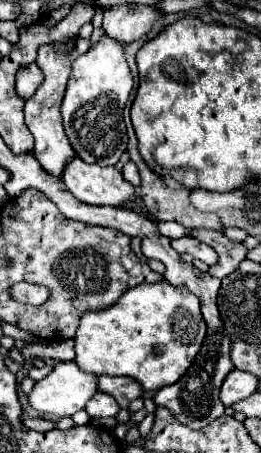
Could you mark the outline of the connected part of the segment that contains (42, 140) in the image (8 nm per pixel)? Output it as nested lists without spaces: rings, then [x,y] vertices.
[[[79,36],[79,38],[71,38],[63,44],[43,44],[43,48],[39,48],[39,52],[37,52],[37,66],[43,70],[45,80],[37,88],[37,92],[25,102],[25,124],[31,130],[31,134],[35,136],[35,154],[33,156],[55,178],[61,178],[65,166],[75,156],[75,152],[71,152],[71,144],[67,144],[67,134],[63,132],[63,120],[61,120],[59,106],[63,102],[65,84],[69,80],[73,60],[79,58],[89,48],[91,48],[91,42],[87,38]]]

